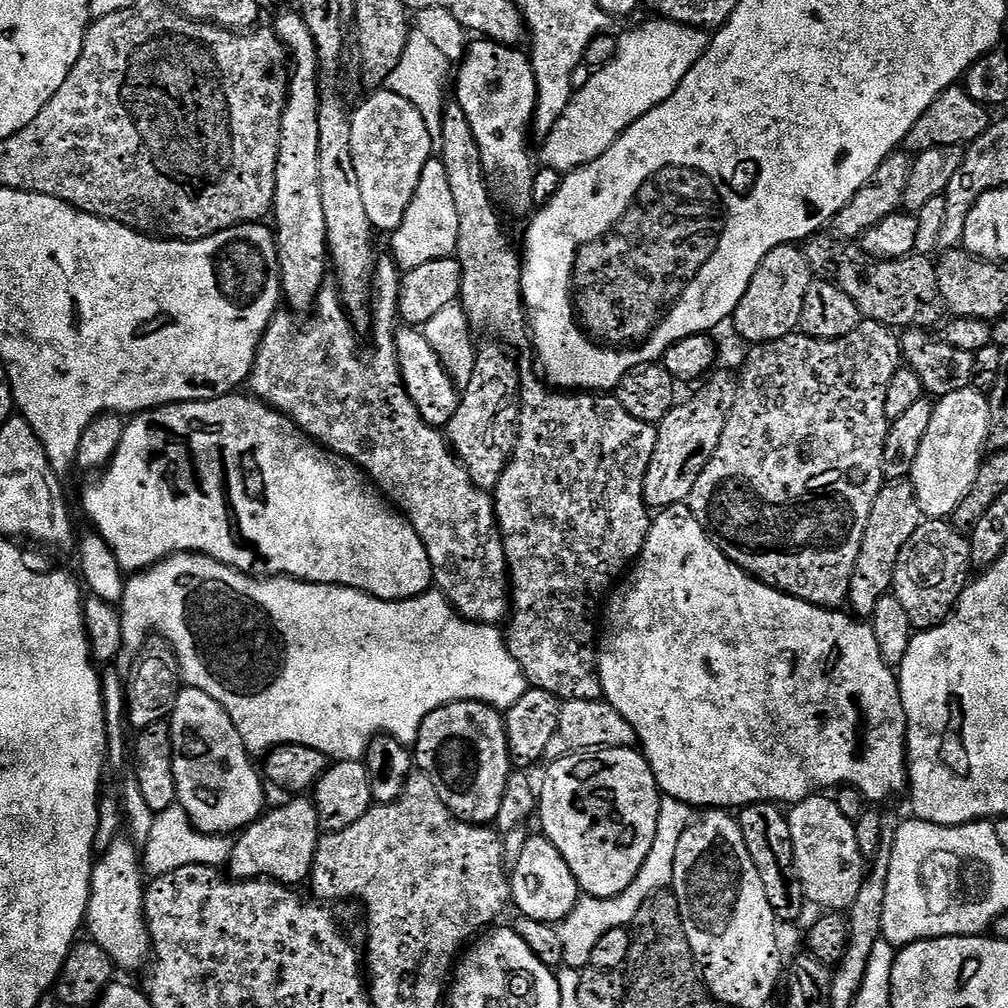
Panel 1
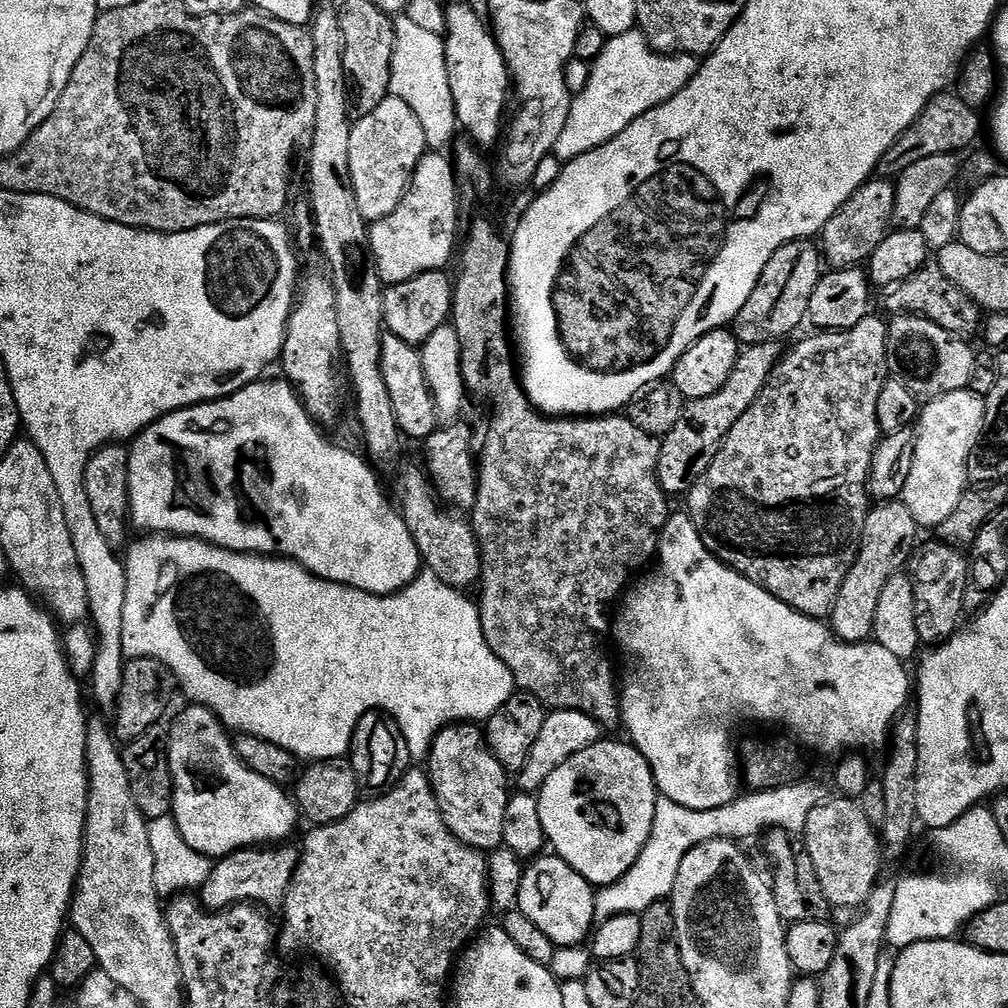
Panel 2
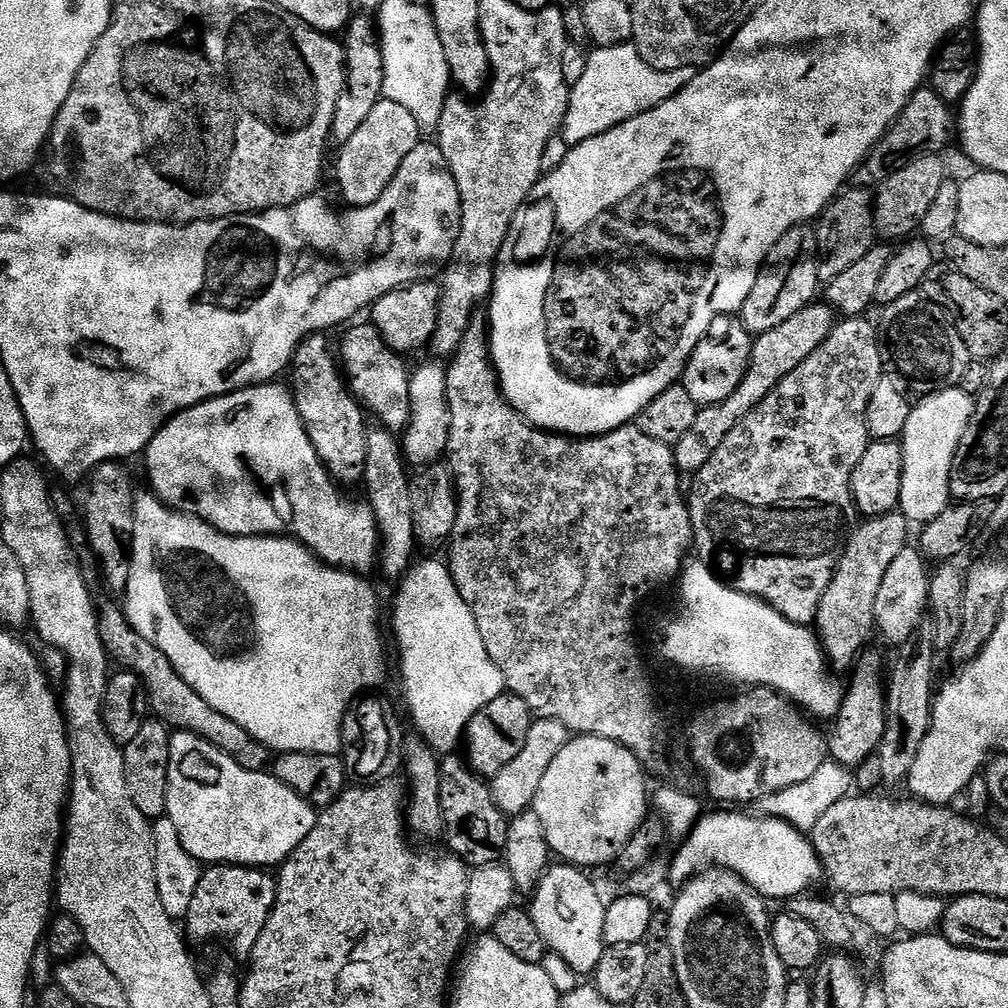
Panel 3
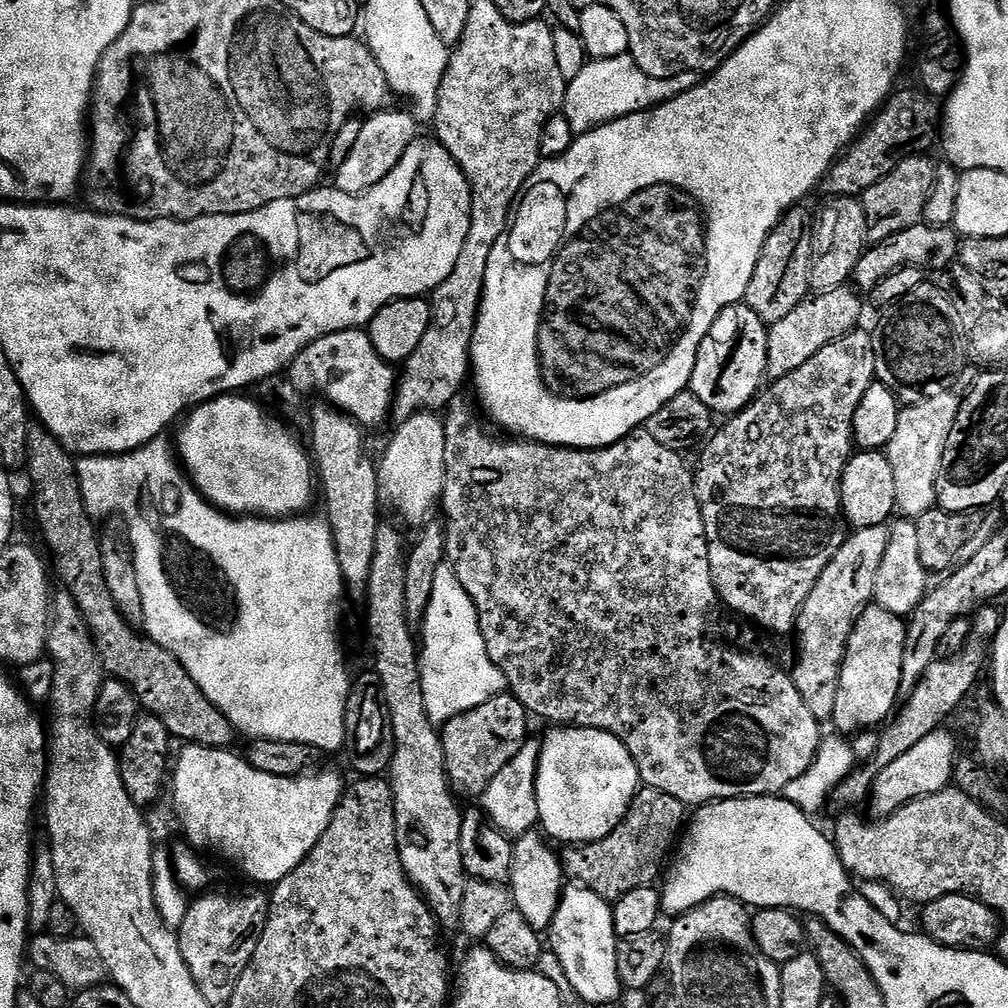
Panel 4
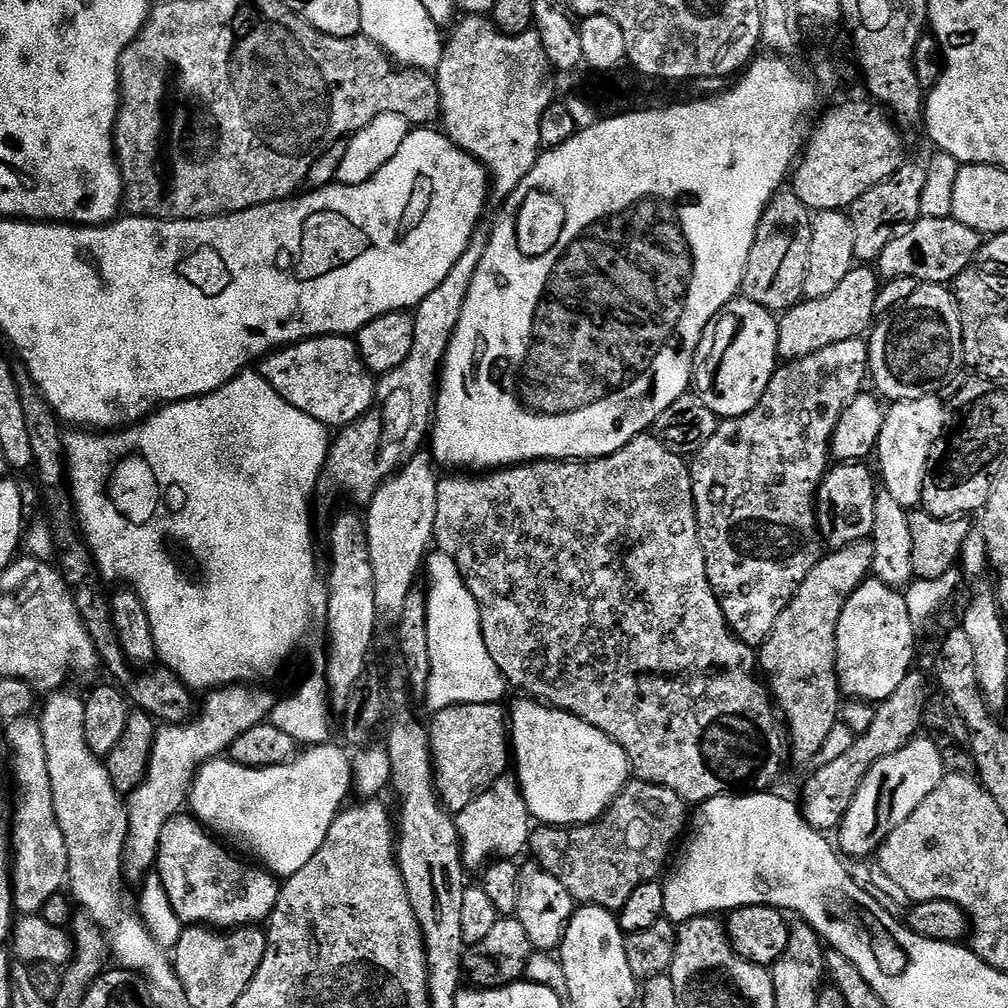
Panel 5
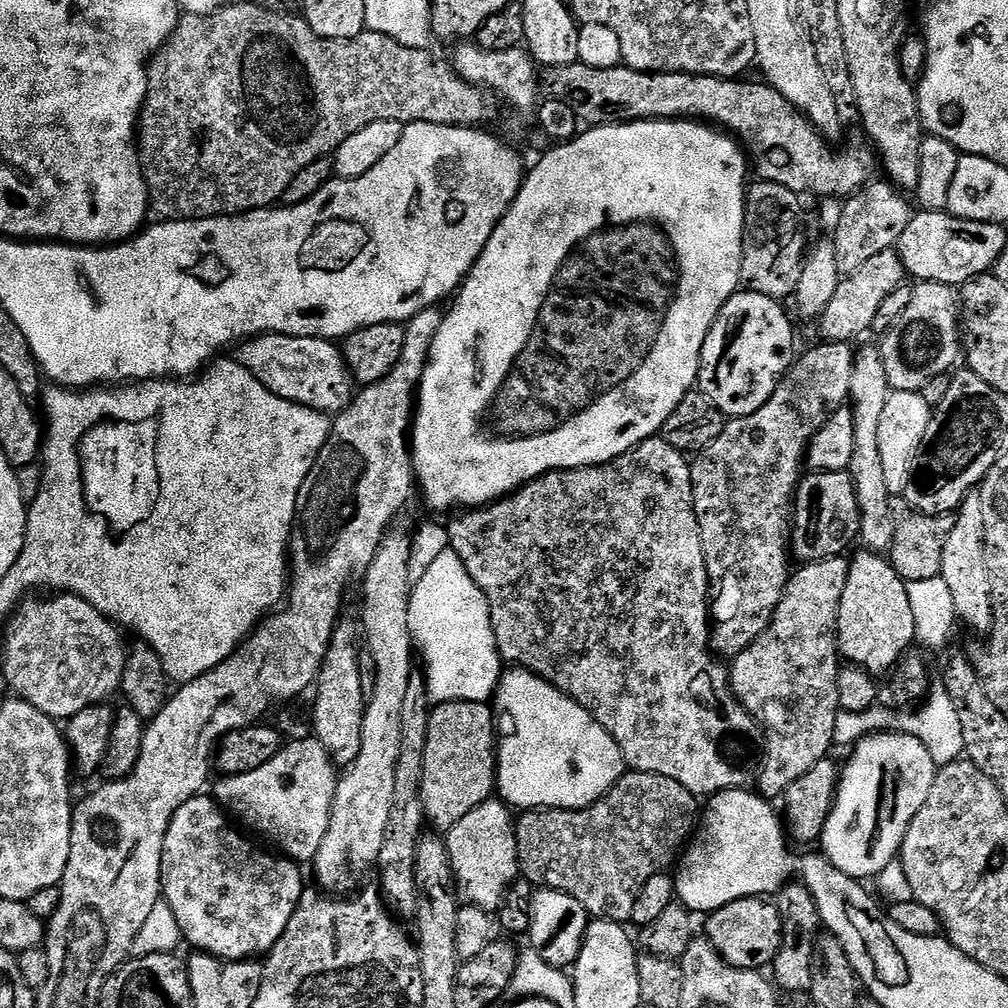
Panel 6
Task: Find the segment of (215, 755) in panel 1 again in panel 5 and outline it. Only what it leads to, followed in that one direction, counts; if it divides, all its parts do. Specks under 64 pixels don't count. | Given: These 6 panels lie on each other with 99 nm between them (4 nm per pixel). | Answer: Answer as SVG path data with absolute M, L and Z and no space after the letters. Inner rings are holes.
M329 742L313 745L301 751L293 760L282 766L250 768L234 763L230 758L209 760L197 769L189 789L191 813L209 831L226 836L240 849L252 854L263 867L280 878L293 876L310 862L310 858L321 849L336 815L343 809L348 792L353 789L351 755Z

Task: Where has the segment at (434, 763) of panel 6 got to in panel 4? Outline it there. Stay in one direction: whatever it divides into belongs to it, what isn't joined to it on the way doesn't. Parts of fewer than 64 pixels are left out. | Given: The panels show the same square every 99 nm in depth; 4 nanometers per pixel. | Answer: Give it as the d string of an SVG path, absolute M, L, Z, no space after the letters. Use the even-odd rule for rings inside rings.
M511 694L493 696L491 700L482 702L482 706L474 706L474 710L466 710L442 725L440 741L444 751L444 765L448 775L448 783L457 797L483 797L486 786L494 782L494 777L502 771L502 766L522 750L525 740L529 739L528 720L530 713Z

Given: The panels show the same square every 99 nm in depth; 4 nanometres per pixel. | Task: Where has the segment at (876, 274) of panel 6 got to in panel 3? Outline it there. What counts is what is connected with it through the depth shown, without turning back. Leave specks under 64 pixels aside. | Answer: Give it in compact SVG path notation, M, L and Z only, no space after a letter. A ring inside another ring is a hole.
M813 302L798 310L798 314L786 318L786 322L774 326L774 330L759 333L753 339L752 357L738 390L734 390L734 394L730 394L730 398L722 402L701 407L690 432L673 447L676 467L681 473L699 472L717 452L730 430L734 430L734 426L738 426L738 422L742 422L746 414L753 412L764 401L766 394L770 394L770 390L774 390L774 386L778 386L778 382L786 378L786 374L798 370L798 366L802 366L802 362L806 362L806 358L810 358L810 354L814 354L818 346L822 346L822 342L826 342L837 323L837 313L827 303Z

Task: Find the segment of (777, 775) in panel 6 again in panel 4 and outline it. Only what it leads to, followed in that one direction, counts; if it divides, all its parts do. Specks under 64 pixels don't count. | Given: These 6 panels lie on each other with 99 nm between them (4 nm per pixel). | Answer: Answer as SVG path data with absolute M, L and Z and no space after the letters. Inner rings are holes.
M885 525L855 529L845 539L838 554L834 554L826 570L822 570L818 582L814 582L814 590L810 590L810 598L806 598L806 602L800 608L800 619L796 621L794 633L795 639L800 639L800 649L796 652L796 672L793 671L791 677L798 686L806 706L810 706L810 714L814 714L818 721L831 721L834 714L834 702L838 702L838 678L846 646L850 642L850 634L854 630L856 619L864 613L869 604L873 603L874 581L878 578L878 566L882 566L882 554L886 554L887 541L888 528Z

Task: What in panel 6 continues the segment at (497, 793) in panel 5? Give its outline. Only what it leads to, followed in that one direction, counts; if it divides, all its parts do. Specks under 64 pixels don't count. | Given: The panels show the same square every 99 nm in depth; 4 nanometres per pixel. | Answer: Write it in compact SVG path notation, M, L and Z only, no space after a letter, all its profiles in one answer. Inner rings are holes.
M493 798L482 806L470 810L470 814L466 814L466 818L462 818L462 822L458 822L458 826L454 826L446 834L448 857L452 863L459 899L465 905L480 907L489 914L495 913L503 905L510 892L508 887L515 882L516 876L518 880L521 875L520 859L516 849L516 826L514 816L511 814L513 815L509 805L499 798Z

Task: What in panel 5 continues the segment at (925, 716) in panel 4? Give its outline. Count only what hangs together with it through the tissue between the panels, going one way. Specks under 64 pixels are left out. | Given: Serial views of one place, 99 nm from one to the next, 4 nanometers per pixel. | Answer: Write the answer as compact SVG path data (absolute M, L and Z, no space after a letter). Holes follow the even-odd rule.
M919 670L909 672L890 698L876 706L869 730L857 735L841 757L817 767L818 770L807 780L802 790L802 798L800 797L804 820L812 829L823 832L839 829L845 814L849 812L854 795L865 780L866 774L873 768L874 762L904 748L921 731L927 699L925 676Z

